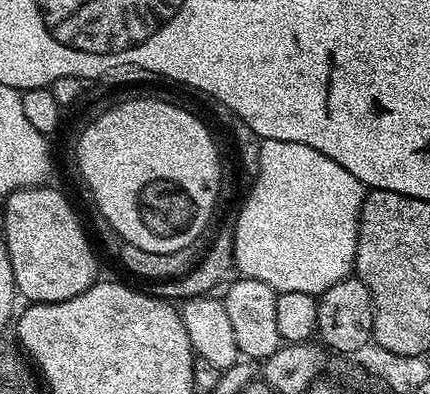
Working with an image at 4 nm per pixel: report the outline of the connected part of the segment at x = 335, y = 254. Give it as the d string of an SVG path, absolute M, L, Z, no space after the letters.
M266 140L260 146L260 169L251 181L252 189L248 192L248 197L244 200L244 205L240 208L240 213L236 216L234 223L234 235L232 245L234 246L234 258L236 259L234 268L241 277L258 282L266 282L277 292L289 292L290 290L302 290L302 294L310 294L319 297L321 292L325 292L334 282L349 279L353 275L356 262L356 231L360 225L360 207L366 195L366 189L350 170L342 170L338 162L326 158L326 154L318 154L318 150L310 150L310 146L302 146L298 142L278 142L277 140Z

